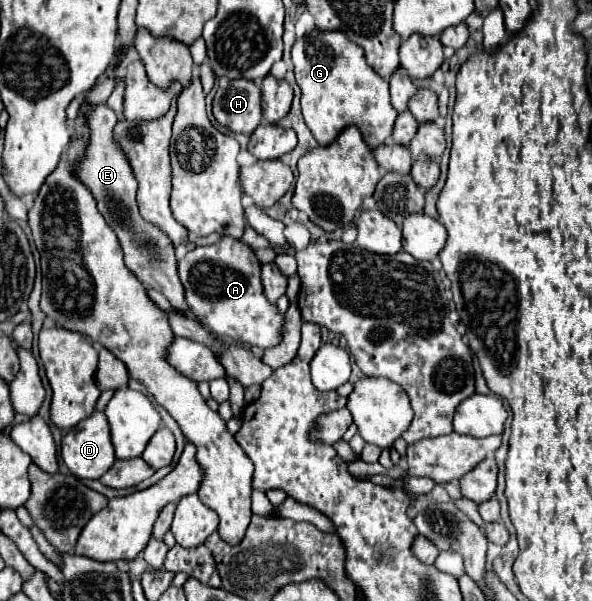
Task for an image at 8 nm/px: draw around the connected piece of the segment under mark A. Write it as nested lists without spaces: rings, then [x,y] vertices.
[[[230,235],[222,237],[214,245],[194,247],[178,263],[180,281],[186,289],[186,301],[190,309],[210,331],[216,335],[226,335],[226,339],[238,339],[240,343],[250,343],[256,351],[264,351],[280,343],[280,331],[284,317],[278,313],[276,305],[266,303],[260,283],[260,261],[254,249],[250,249],[240,239]]]

